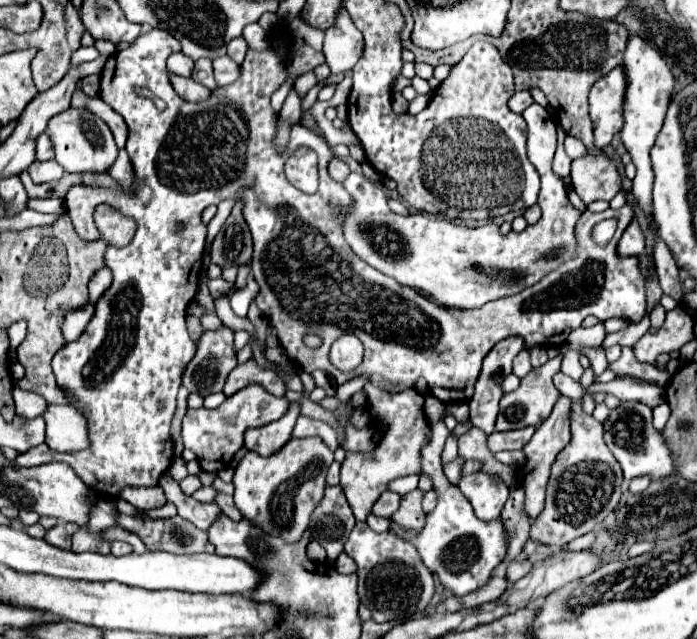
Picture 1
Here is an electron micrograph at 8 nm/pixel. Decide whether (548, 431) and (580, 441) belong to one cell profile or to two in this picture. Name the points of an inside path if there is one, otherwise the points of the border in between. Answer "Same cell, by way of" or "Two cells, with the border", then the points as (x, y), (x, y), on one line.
Two cells, with the border (542, 513), (545, 508), (546, 488), (552, 466), (559, 453), (565, 449), (570, 441), (570, 414), (573, 402)

